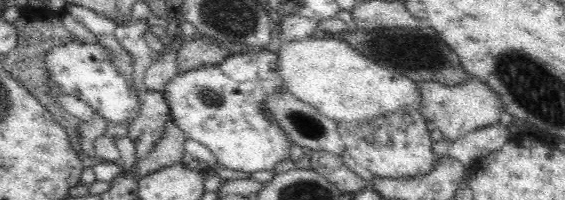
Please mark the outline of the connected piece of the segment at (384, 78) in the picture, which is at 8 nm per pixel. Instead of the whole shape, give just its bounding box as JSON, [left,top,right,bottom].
[277,35,422,122]

